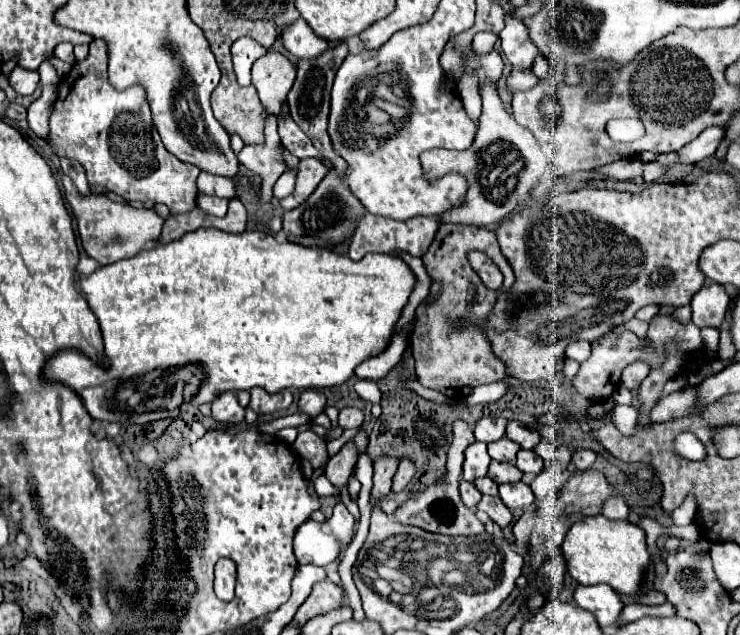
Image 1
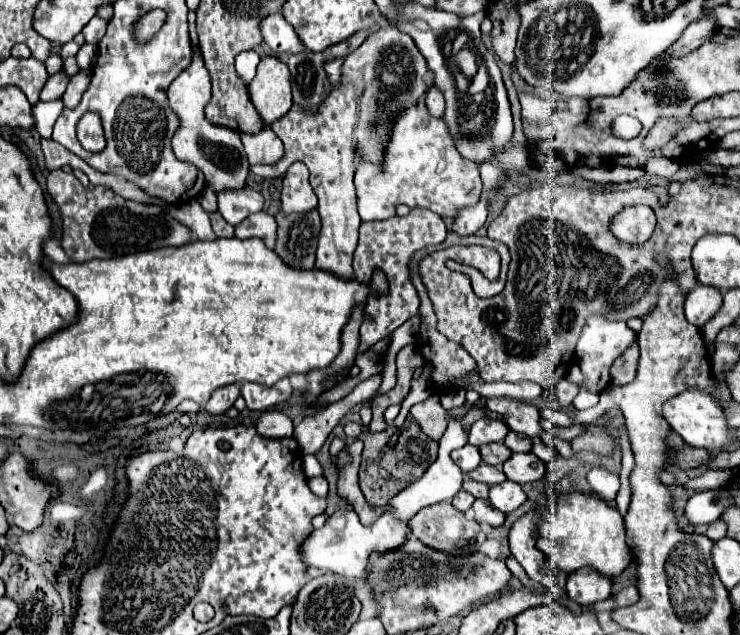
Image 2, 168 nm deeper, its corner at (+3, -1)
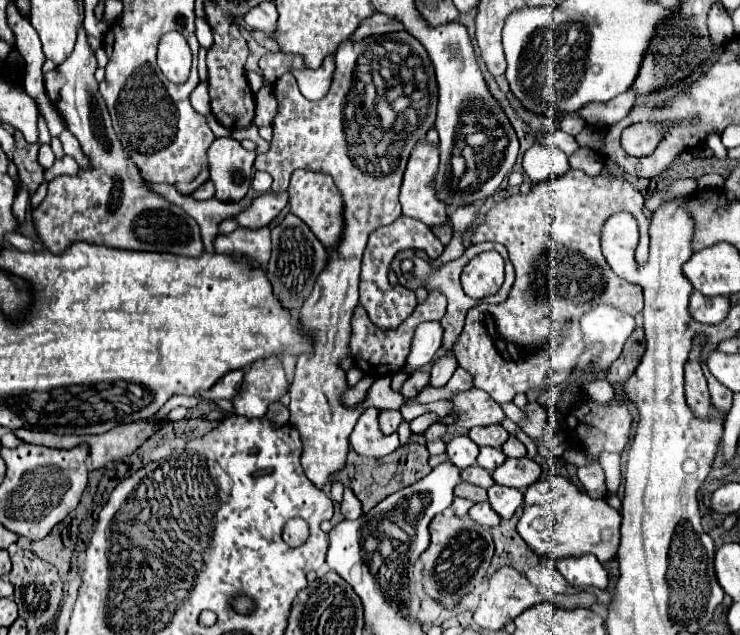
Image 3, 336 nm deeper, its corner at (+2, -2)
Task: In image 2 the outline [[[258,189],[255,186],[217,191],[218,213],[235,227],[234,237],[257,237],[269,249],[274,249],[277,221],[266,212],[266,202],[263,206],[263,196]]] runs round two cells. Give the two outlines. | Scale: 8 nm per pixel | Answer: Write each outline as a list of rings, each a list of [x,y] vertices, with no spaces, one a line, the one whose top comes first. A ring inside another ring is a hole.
[[[255,186],[217,191],[218,213],[234,227],[249,215],[265,210],[266,202],[263,206],[263,196],[258,189]]]
[[[266,210],[251,214],[244,221],[235,227],[234,237],[249,239],[260,238],[269,249],[274,249],[276,245],[277,221]]]

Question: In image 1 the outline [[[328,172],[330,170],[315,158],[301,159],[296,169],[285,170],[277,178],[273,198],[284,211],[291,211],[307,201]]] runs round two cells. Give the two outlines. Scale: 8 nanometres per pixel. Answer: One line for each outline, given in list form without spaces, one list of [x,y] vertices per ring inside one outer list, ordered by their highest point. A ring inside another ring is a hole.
[[[304,158],[298,164],[295,176],[295,189],[288,197],[278,199],[277,203],[284,211],[291,211],[307,201],[308,197],[330,172],[325,165],[315,158]]]
[[[296,169],[285,170],[283,175],[281,175],[280,178],[277,178],[276,184],[274,184],[273,188],[274,200],[285,198],[288,197],[288,195],[291,195],[291,193],[295,189],[296,173]]]

